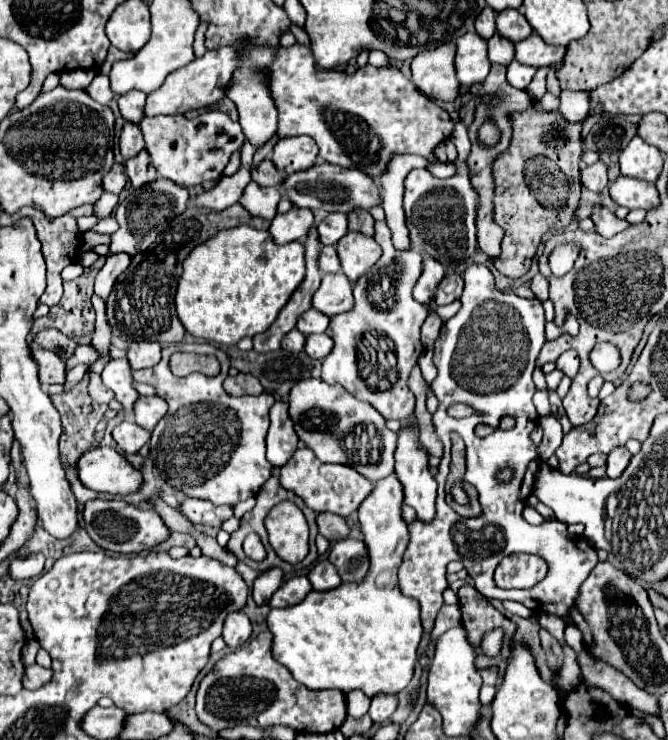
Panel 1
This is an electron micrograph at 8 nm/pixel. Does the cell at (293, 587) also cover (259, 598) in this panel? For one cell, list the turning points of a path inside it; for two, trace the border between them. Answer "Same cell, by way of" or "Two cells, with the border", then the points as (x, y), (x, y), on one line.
Two cells, with the border (267, 604), (268, 600), (274, 595), (274, 592), (276, 592), (276, 590), (280, 588), (280, 586), (283, 584), (283, 581), (286, 578)

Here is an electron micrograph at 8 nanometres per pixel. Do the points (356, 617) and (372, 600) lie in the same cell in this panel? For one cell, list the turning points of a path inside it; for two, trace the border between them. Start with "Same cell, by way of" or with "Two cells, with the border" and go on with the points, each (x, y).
Same cell, by way of (362, 608)

